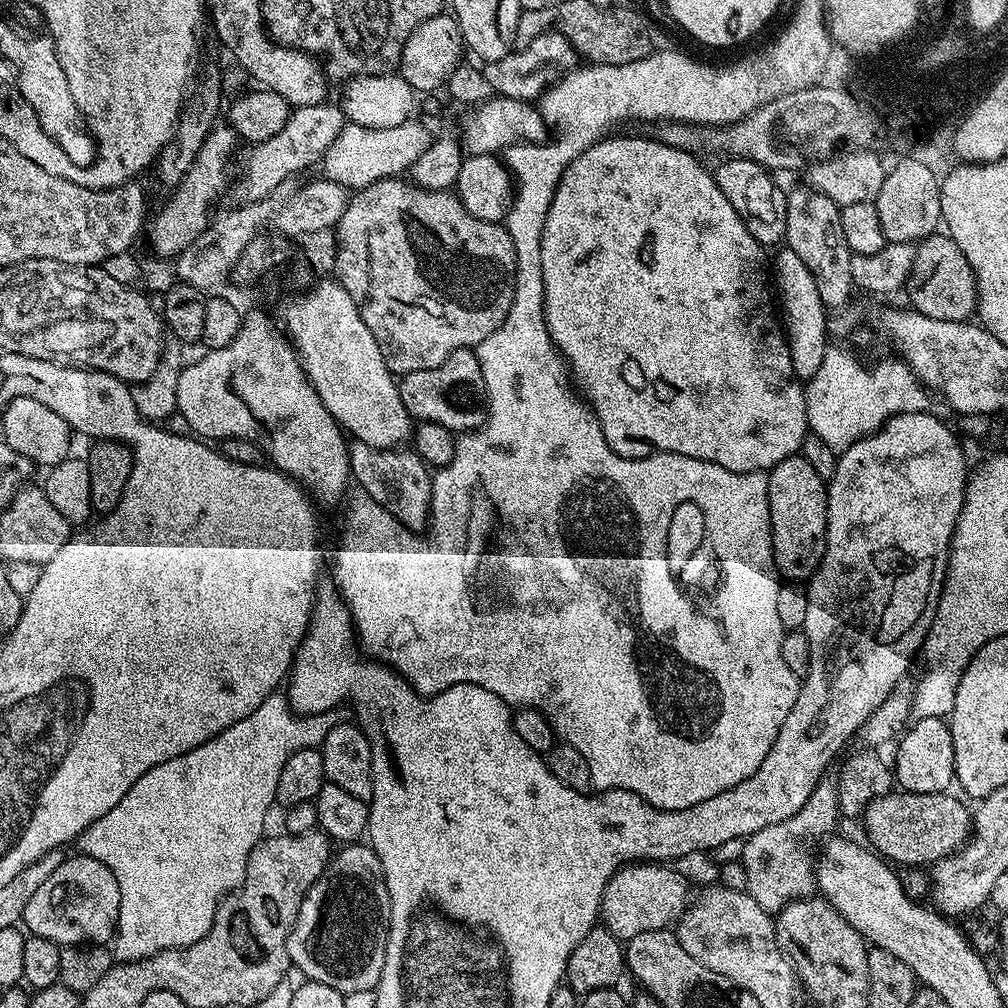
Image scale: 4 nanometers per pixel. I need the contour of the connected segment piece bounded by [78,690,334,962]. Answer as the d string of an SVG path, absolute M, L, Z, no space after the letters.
M283 691L271 692L266 698L266 702L262 702L262 706L258 706L258 710L254 710L254 714L242 718L242 722L234 722L234 726L222 730L222 734L218 734L212 740L202 742L202 746L198 746L178 758L170 758L170 762L162 762L162 766L154 766L154 770L146 770L146 774L142 774L142 778L138 778L138 782L134 782L134 786L130 786L130 790L126 790L126 794L122 794L122 802L118 802L118 806L114 806L114 810L102 814L102 818L98 818L98 822L94 822L79 836L79 851L85 856L102 862L102 866L106 866L106 870L110 870L110 874L114 874L114 882L118 882L120 909L114 940L114 945L116 944L114 956L117 961L144 960L147 956L153 956L167 948L185 948L198 942L208 933L221 900L229 892L235 892L244 883L250 854L265 835L264 823L268 820L268 807L276 804L278 774L282 774L282 766L286 766L286 758L290 758L290 754L294 754L298 750L319 748L324 743L326 734L331 730L333 723L333 717L328 714L296 715L289 706L288 697Z

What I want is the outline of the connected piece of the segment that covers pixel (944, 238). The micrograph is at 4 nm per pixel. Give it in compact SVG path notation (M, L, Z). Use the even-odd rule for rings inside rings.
M933 234L915 245L916 257L912 268L907 269L907 303L926 318L938 318L946 322L968 320L976 311L976 279L966 254L947 234Z

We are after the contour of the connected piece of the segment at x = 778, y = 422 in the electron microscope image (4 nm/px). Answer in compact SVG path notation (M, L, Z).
M612 134L607 138L597 141L596 144L590 146L584 153L579 154L578 158L574 158L574 160L566 166L565 172L558 182L558 190L554 192L554 202L550 202L550 210L546 214L546 226L542 226L544 317L546 318L546 326L550 330L550 338L554 342L554 346L557 352L560 353L564 363L568 365L570 376L574 381L575 387L582 393L583 399L586 401L588 407L591 408L594 415L598 418L598 422L602 426L602 434L606 438L610 450L614 450L614 454L618 454L622 458L642 458L646 455L647 448L644 447L649 444L649 449L657 452L673 452L674 454L682 454L683 456L698 458L699 460L712 460L718 466L722 466L734 474L767 473L775 464L782 462L786 458L797 455L797 453L803 449L804 437L809 435L809 430L808 407L806 406L806 398L804 397L806 388L798 379L794 366L792 365L788 338L782 327L781 321L778 319L778 312L774 307L774 296L770 291L770 276L769 273L768 276L764 273L765 245L760 244L754 238L754 234L750 234L750 230L746 230L746 222L742 222L738 210L734 210L734 206L730 206L730 202L726 202L726 194L722 194L722 190L718 190L715 175L713 175L709 169L707 172L707 170L696 161L697 157L693 155L693 153L683 152L681 148L663 144L659 138L647 140L644 136L616 135L617 134Z

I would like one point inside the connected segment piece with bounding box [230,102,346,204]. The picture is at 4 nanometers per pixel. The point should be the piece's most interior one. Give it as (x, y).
(309, 130)

